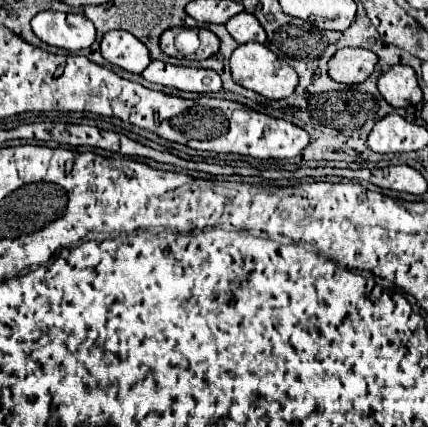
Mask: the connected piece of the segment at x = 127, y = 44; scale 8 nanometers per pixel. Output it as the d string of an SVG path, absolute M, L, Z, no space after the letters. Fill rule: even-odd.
M126 30L108 32L100 42L100 52L110 64L132 74L142 74L142 70L150 64L148 48Z

